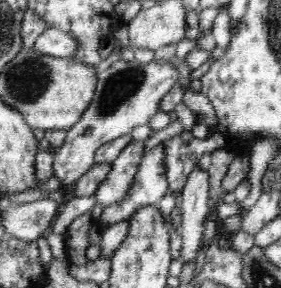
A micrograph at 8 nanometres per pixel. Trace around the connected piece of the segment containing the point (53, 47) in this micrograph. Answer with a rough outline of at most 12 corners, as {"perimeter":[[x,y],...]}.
{"perimeter":[[48,26],[36,42],[38,55],[74,59],[78,38]]}

